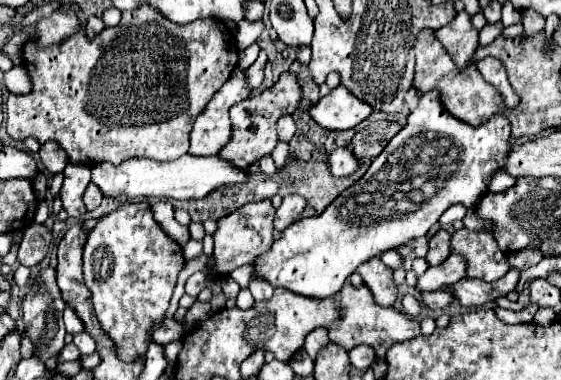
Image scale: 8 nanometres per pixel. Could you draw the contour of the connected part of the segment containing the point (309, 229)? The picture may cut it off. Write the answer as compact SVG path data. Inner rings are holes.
M430 91L420 97L418 107L408 117L408 125L394 139L390 139L388 147L372 161L366 175L356 185L340 193L322 215L300 219L286 227L270 251L260 255L260 259L256 257L252 277L268 281L272 287L282 287L306 297L322 299L334 295L364 261L426 235L450 205L462 203L466 209L474 209L476 203L488 193L492 175L504 169L510 149L510 121L506 115L492 115L484 123L484 129L474 129L472 125L460 123L456 117L448 115L440 103L440 95ZM416 159L426 159L424 175L414 173L412 163Z

